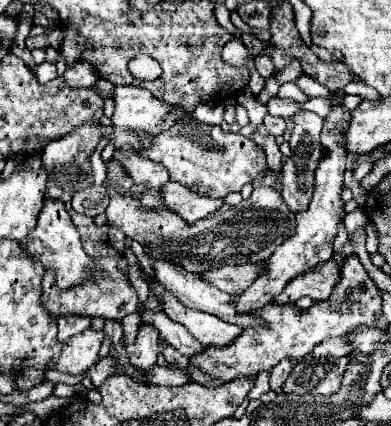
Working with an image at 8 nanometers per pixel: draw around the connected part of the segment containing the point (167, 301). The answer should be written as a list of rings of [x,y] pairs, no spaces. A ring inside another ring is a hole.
[[[143,270],[141,274],[149,284],[149,292],[153,292],[153,296],[161,300],[163,312],[171,320],[183,324],[203,346],[227,346],[225,342],[231,342],[231,338],[235,338],[235,334],[241,332],[241,326],[237,324],[229,324],[213,314],[187,308],[183,302],[179,302],[179,298],[163,290],[163,286],[159,286],[159,282],[153,276],[147,276]]]

